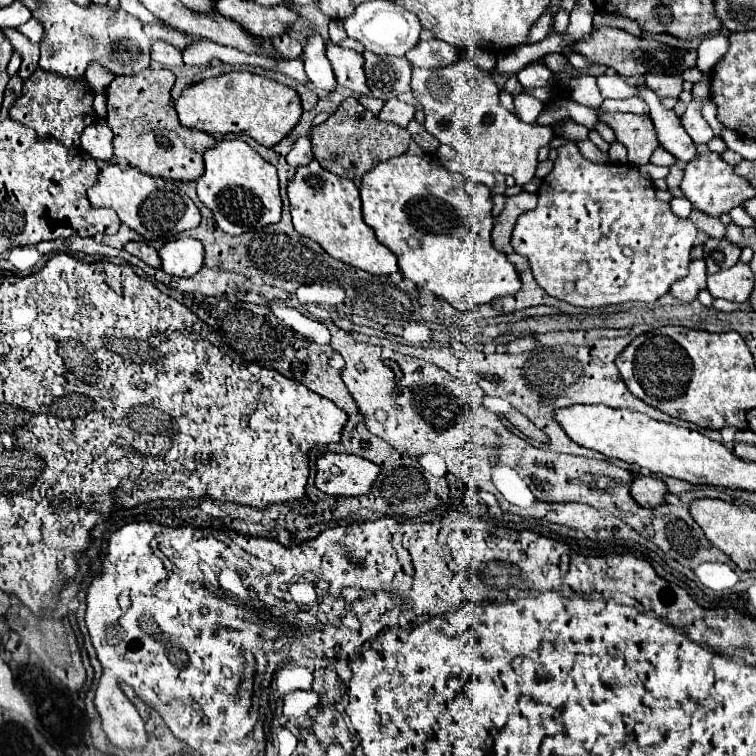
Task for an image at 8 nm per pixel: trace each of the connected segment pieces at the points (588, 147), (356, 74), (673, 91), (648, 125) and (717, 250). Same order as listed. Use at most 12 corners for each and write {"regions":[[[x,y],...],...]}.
{"regions":[[[590,140],[578,142],[580,154],[590,162],[610,162]],[[326,44],[338,86],[370,94],[362,54]],[[644,76],[648,88],[660,98],[678,98],[682,76]],[[596,110],[628,150],[628,162],[648,164],[658,148],[648,116]],[[726,238],[704,244],[708,272],[716,274],[740,260],[742,248]]]}

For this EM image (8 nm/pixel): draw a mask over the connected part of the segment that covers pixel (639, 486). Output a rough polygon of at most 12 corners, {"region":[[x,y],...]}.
{"region":[[636,474],[630,496],[642,508],[664,502],[666,484],[650,474]]}

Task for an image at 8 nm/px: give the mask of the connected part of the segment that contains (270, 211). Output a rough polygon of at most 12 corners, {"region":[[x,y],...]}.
{"region":[[244,140],[204,152],[198,198],[226,234],[280,222],[276,168]]}

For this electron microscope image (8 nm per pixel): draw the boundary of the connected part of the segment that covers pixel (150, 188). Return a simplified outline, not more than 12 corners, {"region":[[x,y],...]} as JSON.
{"region":[[108,164],[96,208],[160,248],[196,228],[196,204],[164,178]]}

